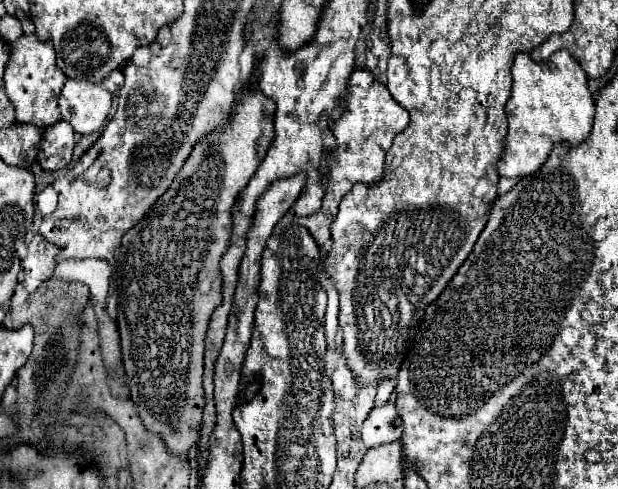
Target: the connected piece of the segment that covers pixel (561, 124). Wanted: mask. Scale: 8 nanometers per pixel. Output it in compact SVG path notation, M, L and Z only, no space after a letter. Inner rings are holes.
M567 50L555 52L547 62L535 62L521 52L513 62L513 92L507 100L509 136L505 152L499 162L499 174L507 178L521 178L537 172L549 158L555 144L579 144L587 138L593 126L593 98L587 76L575 64Z

